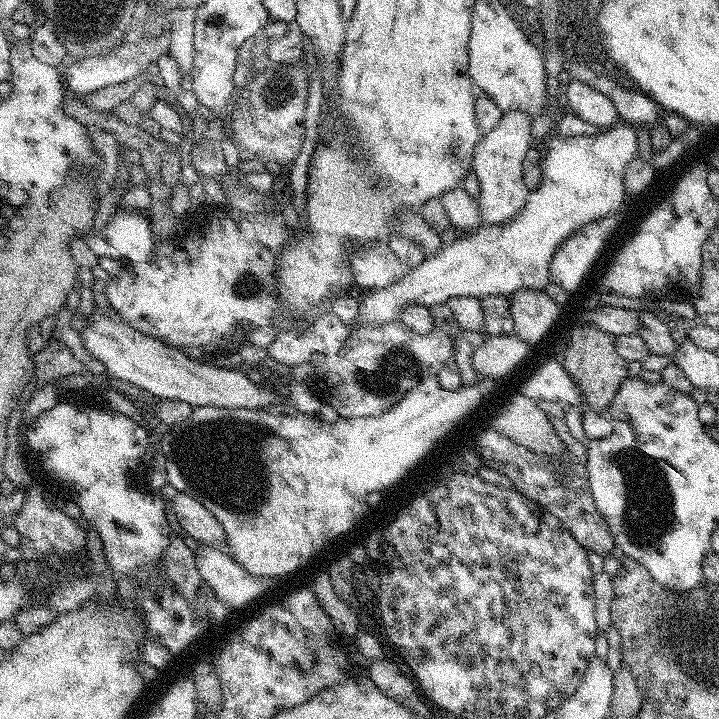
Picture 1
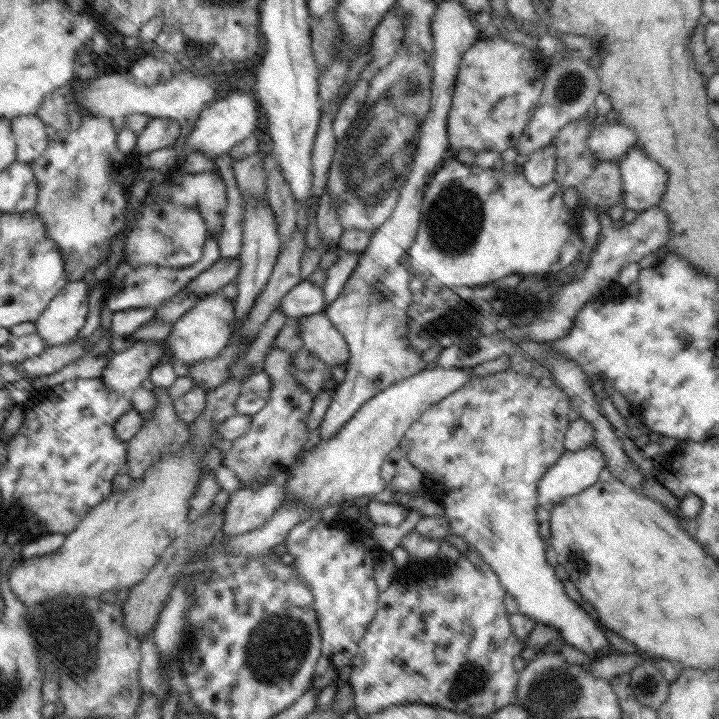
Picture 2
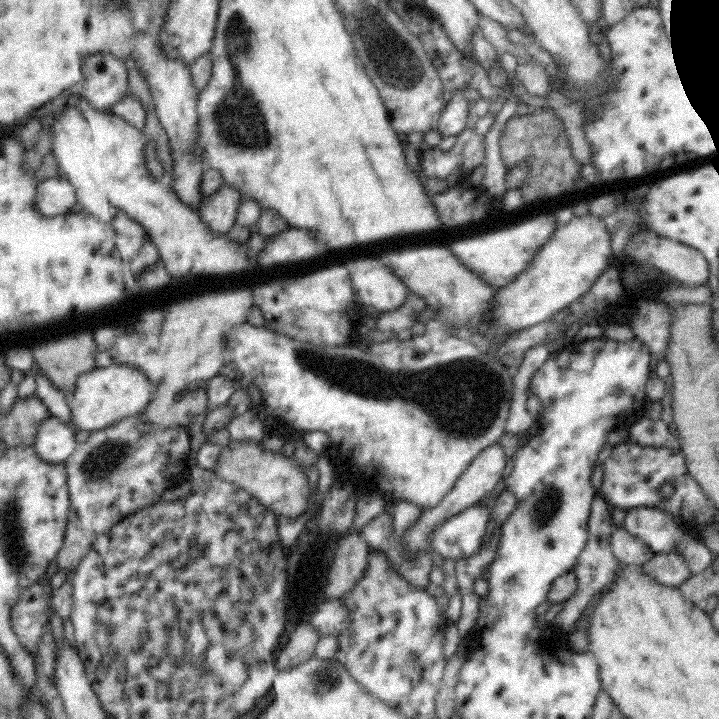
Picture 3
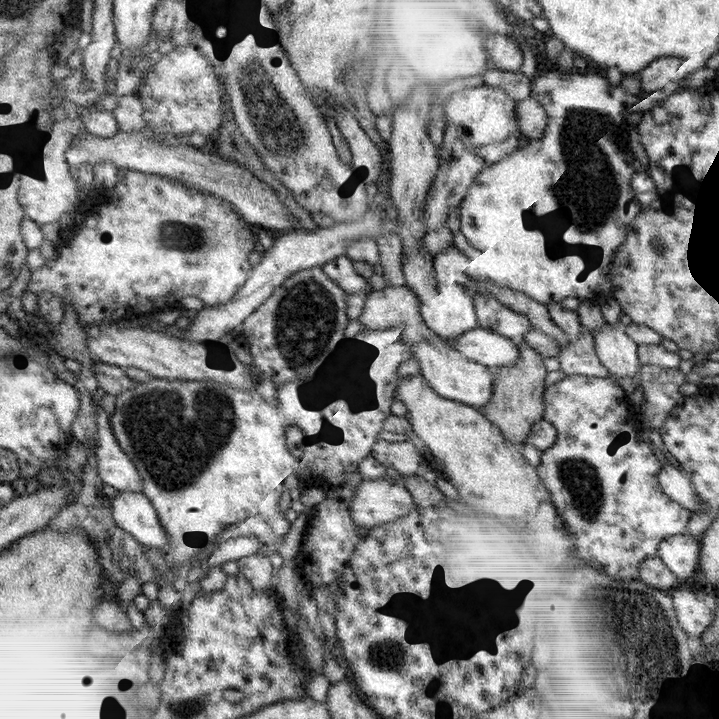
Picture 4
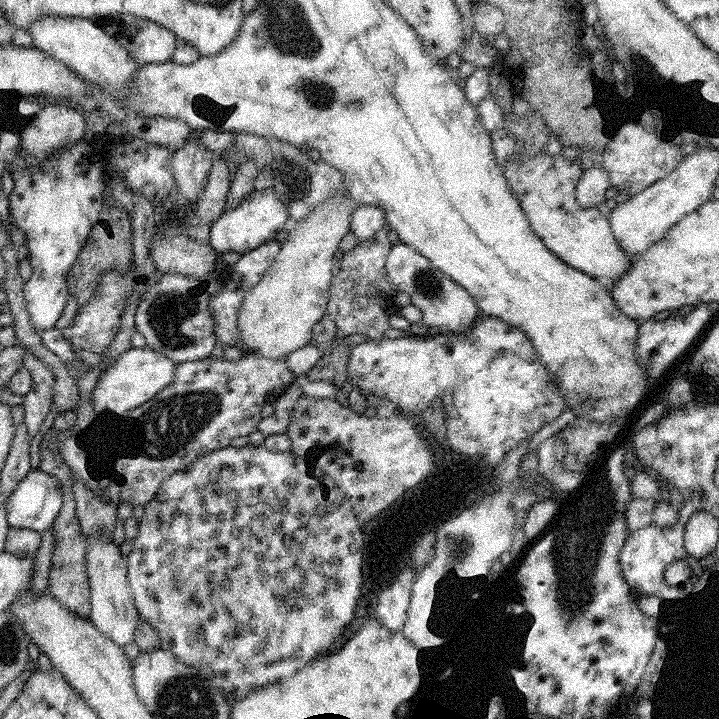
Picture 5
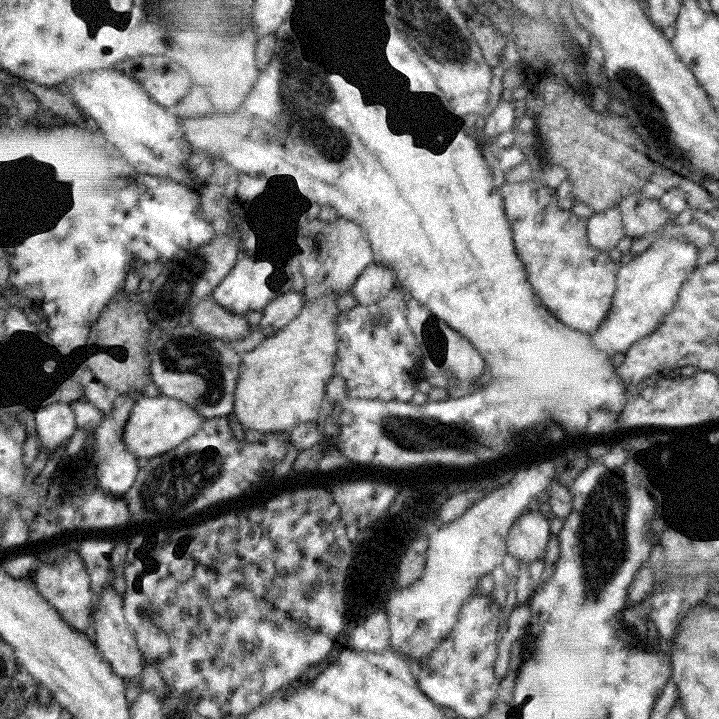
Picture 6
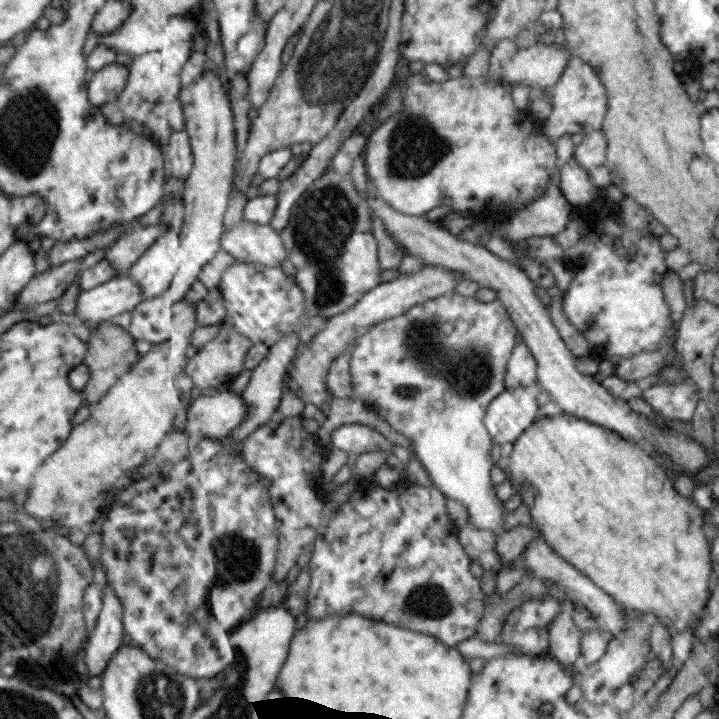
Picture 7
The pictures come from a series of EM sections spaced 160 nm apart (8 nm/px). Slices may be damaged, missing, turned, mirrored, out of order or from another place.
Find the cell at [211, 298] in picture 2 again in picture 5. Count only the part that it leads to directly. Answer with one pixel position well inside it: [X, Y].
[253, 223]

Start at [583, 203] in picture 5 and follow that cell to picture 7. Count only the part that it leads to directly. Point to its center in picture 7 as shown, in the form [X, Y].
[579, 103]

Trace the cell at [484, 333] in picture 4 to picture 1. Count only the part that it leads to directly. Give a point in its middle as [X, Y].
[286, 487]

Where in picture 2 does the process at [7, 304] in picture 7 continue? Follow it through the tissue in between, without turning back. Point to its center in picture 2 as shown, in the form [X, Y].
[66, 316]

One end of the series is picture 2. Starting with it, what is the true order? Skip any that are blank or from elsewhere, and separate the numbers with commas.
2, 7, 4, 1, 3, 6, 5

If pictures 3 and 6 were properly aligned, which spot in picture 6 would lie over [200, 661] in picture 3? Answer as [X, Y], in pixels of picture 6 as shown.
[254, 630]

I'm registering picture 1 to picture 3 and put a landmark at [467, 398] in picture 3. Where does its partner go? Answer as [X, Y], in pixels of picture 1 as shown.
[214, 457]

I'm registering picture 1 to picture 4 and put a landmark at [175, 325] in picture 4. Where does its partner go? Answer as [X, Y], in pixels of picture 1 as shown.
[242, 361]

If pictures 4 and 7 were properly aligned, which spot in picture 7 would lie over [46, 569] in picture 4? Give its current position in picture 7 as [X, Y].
[594, 479]

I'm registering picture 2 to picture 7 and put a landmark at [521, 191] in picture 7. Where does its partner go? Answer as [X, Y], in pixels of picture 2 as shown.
[570, 272]

